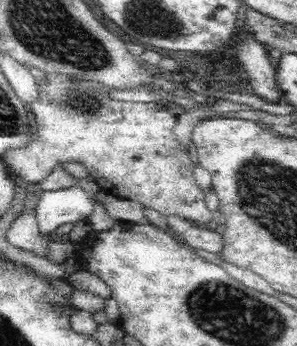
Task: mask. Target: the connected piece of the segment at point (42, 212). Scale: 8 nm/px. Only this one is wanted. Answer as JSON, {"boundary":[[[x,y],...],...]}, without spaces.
{"boundary":[[[75,185],[55,191],[45,191],[35,205],[36,220],[47,237],[64,223],[77,223],[88,218],[95,209],[95,198]]]}

